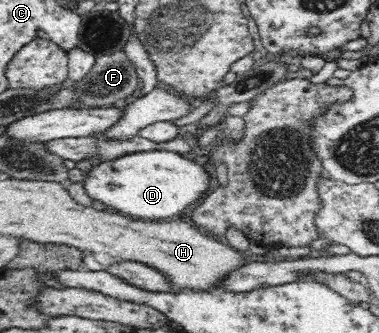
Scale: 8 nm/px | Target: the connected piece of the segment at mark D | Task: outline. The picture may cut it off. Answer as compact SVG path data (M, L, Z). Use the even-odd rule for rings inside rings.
M140 151L123 155L113 161L102 161L97 167L89 171L89 175L84 177L85 192L89 194L91 200L100 201L108 209L127 213L127 217L143 217L143 220L163 221L165 217L179 215L181 211L189 209L193 203L197 203L203 195L209 191L211 186L212 173L209 173L204 166L193 161L192 156L183 156L172 151Z

